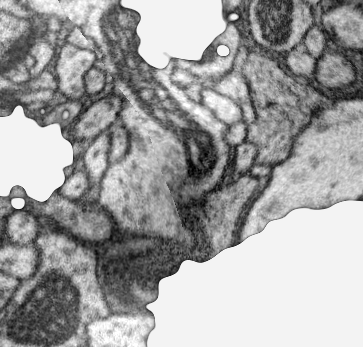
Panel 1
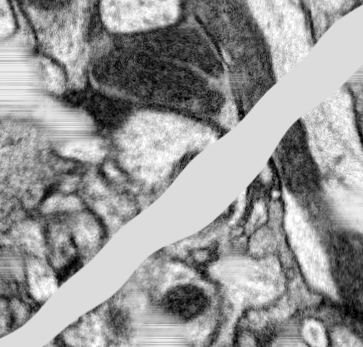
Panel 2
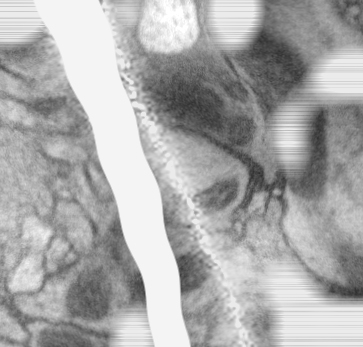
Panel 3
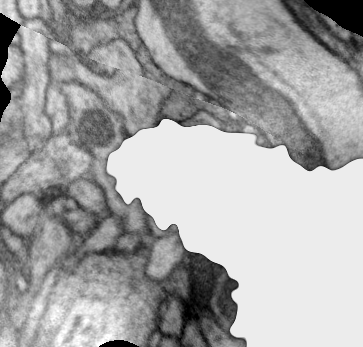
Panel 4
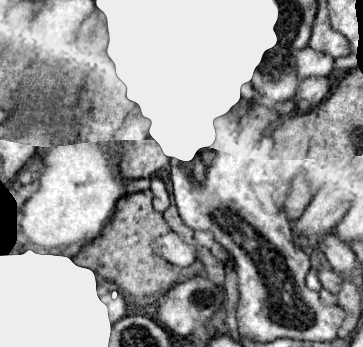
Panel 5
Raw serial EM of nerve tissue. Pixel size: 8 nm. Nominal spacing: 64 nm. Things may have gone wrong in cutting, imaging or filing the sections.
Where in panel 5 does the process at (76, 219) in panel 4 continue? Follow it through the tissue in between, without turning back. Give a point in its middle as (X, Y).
(332, 282)

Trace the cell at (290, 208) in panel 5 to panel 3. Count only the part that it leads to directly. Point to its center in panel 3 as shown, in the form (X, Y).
(98, 182)

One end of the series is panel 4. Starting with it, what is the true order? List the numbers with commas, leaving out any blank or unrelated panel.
4, 2, 3, 1, 5

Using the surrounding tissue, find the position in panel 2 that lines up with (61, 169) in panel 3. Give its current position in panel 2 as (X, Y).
(65, 166)

